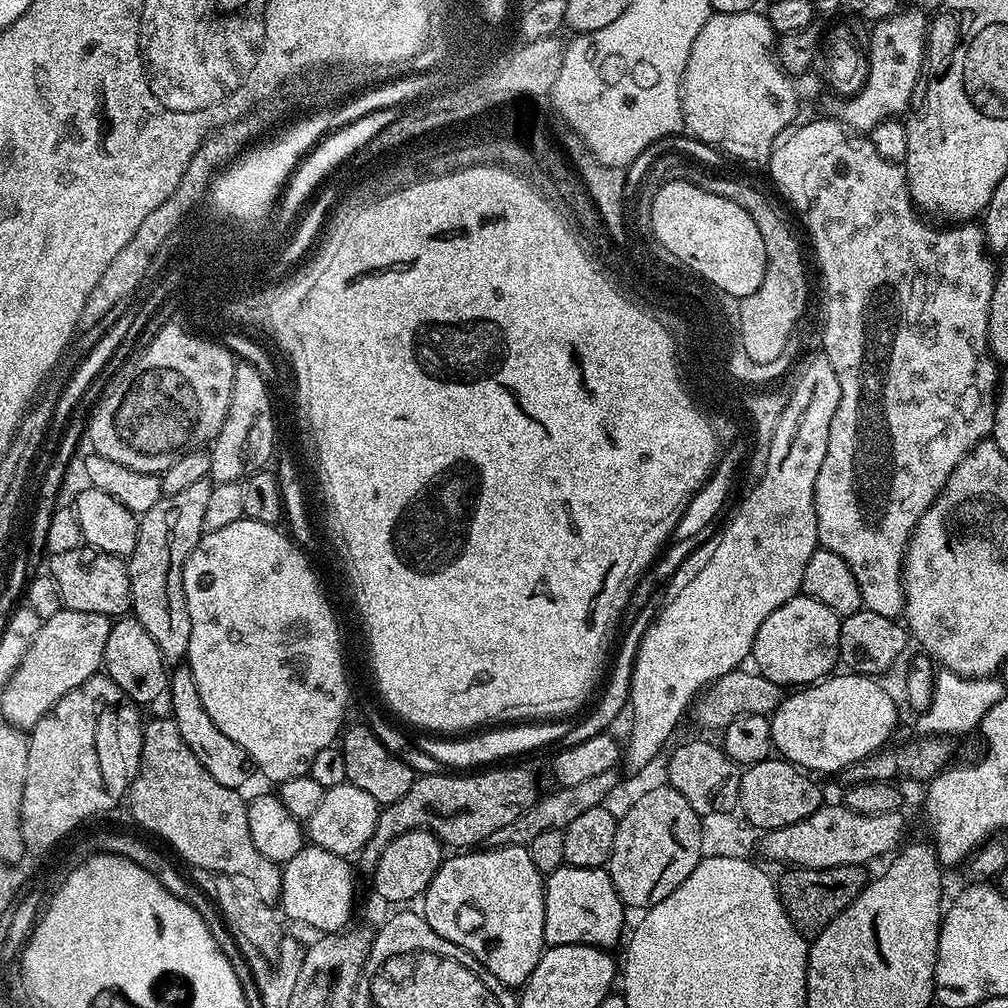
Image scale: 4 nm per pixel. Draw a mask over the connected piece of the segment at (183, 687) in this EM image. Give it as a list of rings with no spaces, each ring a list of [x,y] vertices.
[[[176,666],[171,669],[168,677],[168,691],[166,700],[172,703],[170,719],[178,726],[178,734],[182,734],[182,742],[194,750],[194,758],[206,766],[216,781],[222,782],[222,786],[243,789],[243,784],[248,780],[248,768],[250,772],[250,761],[246,750],[238,746],[238,742],[226,738],[218,726],[214,726],[210,714],[206,714],[206,706],[202,706],[202,697],[198,695],[198,685],[194,682],[194,674],[186,666]]]

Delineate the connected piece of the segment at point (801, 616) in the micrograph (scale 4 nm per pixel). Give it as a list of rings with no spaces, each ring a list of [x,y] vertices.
[[[797,594],[782,602],[782,606],[778,606],[762,626],[758,626],[750,657],[751,663],[756,663],[755,671],[781,686],[811,686],[833,675],[840,658],[841,619],[830,610],[830,606],[822,606],[818,598]]]

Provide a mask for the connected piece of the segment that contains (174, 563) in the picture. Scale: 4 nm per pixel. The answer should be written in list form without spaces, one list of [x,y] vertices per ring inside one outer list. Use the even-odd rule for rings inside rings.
[[[211,479],[199,480],[186,486],[186,490],[178,490],[178,494],[161,495],[157,504],[139,517],[138,542],[126,560],[134,619],[142,622],[150,638],[158,642],[158,650],[168,666],[179,665],[188,654],[190,610],[186,606],[184,567],[206,531],[206,505],[210,503],[213,487]]]

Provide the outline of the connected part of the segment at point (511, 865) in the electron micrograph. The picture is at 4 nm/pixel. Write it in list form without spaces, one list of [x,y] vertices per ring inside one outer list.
[[[523,843],[487,848],[460,850],[445,859],[423,894],[422,915],[434,934],[469,952],[494,978],[516,990],[528,981],[546,947],[545,877]]]

